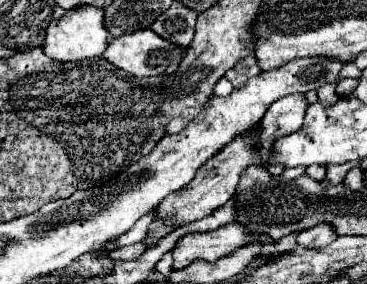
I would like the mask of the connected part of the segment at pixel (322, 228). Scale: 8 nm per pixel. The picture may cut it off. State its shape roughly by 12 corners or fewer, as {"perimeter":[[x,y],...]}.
{"perimeter":[[317,223],[297,235],[301,247],[325,247],[339,235],[329,223]]}

